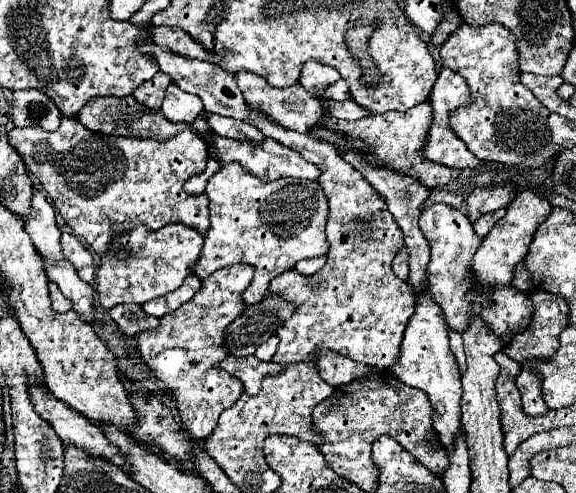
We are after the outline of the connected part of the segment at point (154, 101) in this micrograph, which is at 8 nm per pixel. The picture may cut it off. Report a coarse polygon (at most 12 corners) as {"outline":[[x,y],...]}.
{"outline":[[159,71],[133,91],[139,103],[157,111],[171,79]]}

